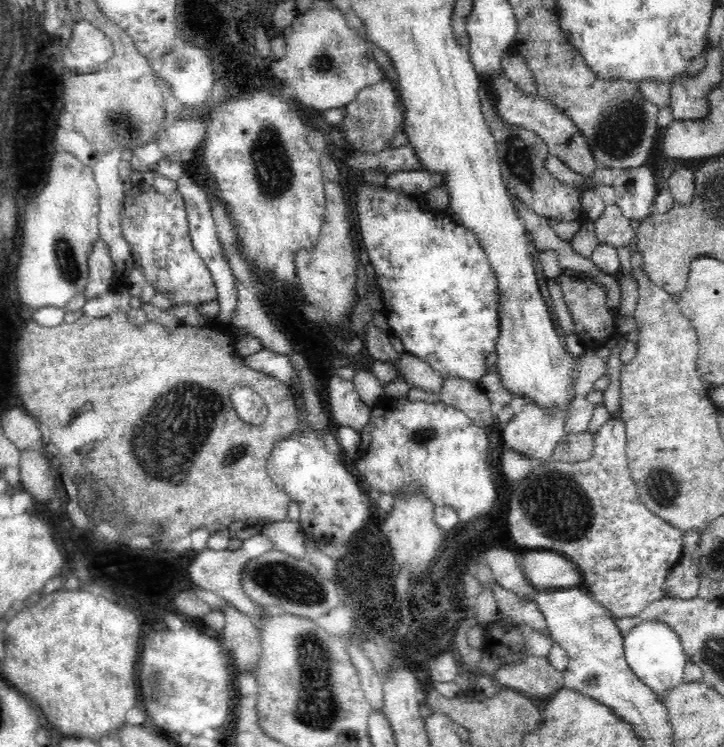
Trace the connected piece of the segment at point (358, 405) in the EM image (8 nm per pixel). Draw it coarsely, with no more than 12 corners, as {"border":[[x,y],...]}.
{"border":[[328,380],[330,416],[362,432],[372,410],[350,380]]}

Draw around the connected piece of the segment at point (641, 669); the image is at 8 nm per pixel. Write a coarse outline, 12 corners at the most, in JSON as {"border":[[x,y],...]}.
{"border":[[662,622],[624,636],[632,672],[660,696],[684,682],[690,658]]}

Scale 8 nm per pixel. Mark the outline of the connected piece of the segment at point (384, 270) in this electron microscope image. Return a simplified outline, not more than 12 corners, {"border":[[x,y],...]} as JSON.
{"border":[[360,184],[362,242],[406,354],[478,384],[498,276],[448,212]]}

